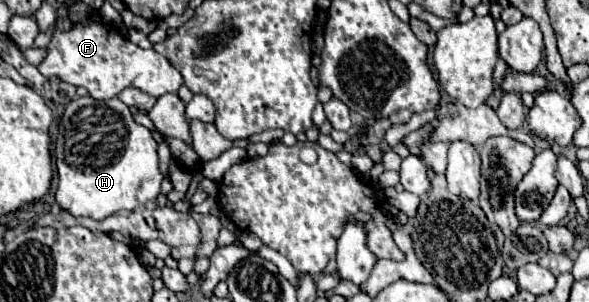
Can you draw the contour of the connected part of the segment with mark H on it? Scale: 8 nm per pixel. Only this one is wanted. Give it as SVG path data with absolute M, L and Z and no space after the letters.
M91 95L73 99L65 107L59 133L63 135L63 151L55 153L59 171L55 199L71 215L101 221L119 209L145 205L161 193L163 175L159 169L157 143L151 131L133 119L121 99L99 101Z

